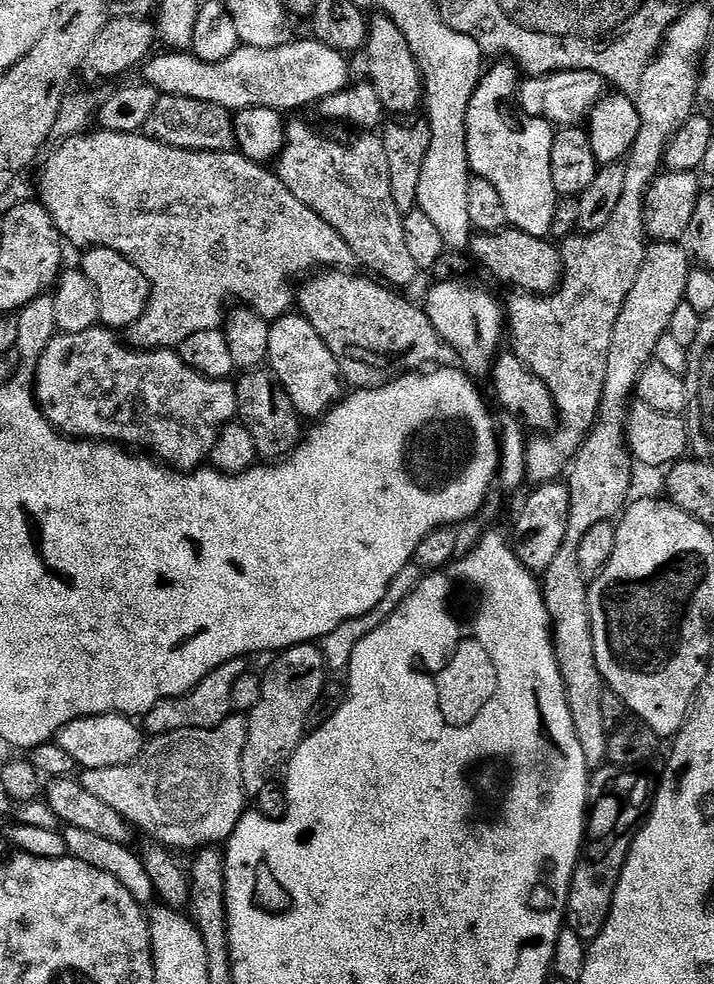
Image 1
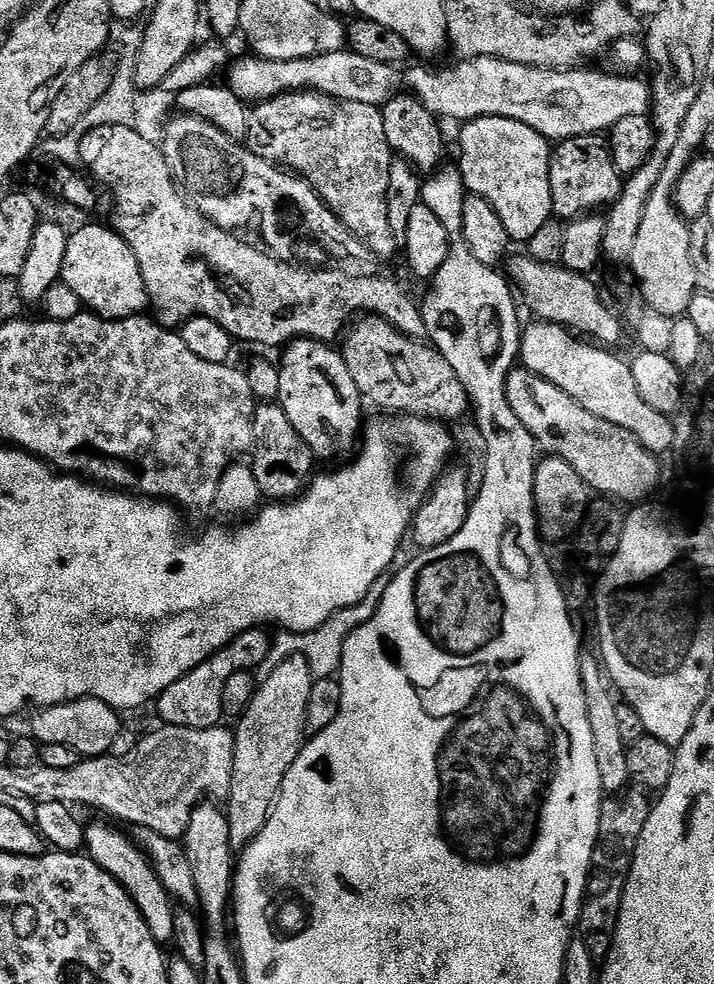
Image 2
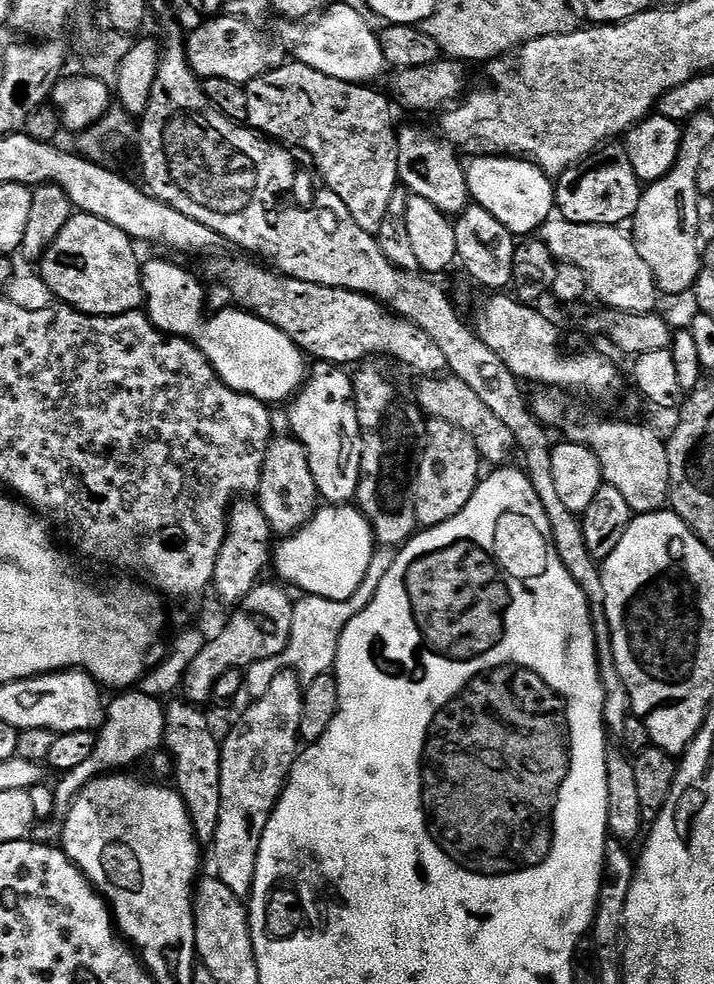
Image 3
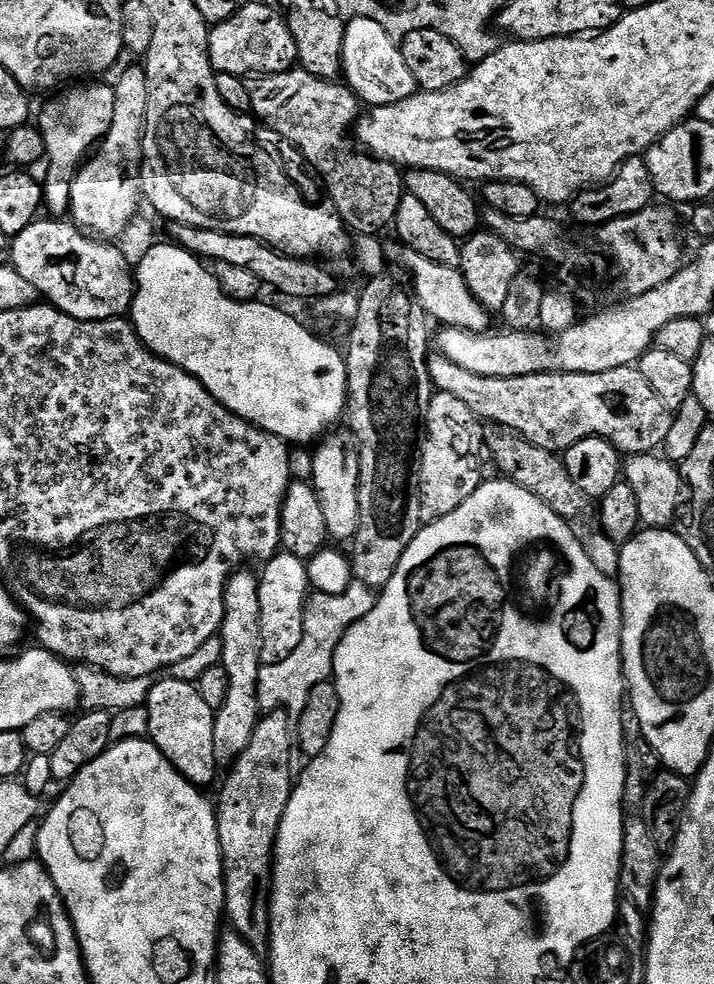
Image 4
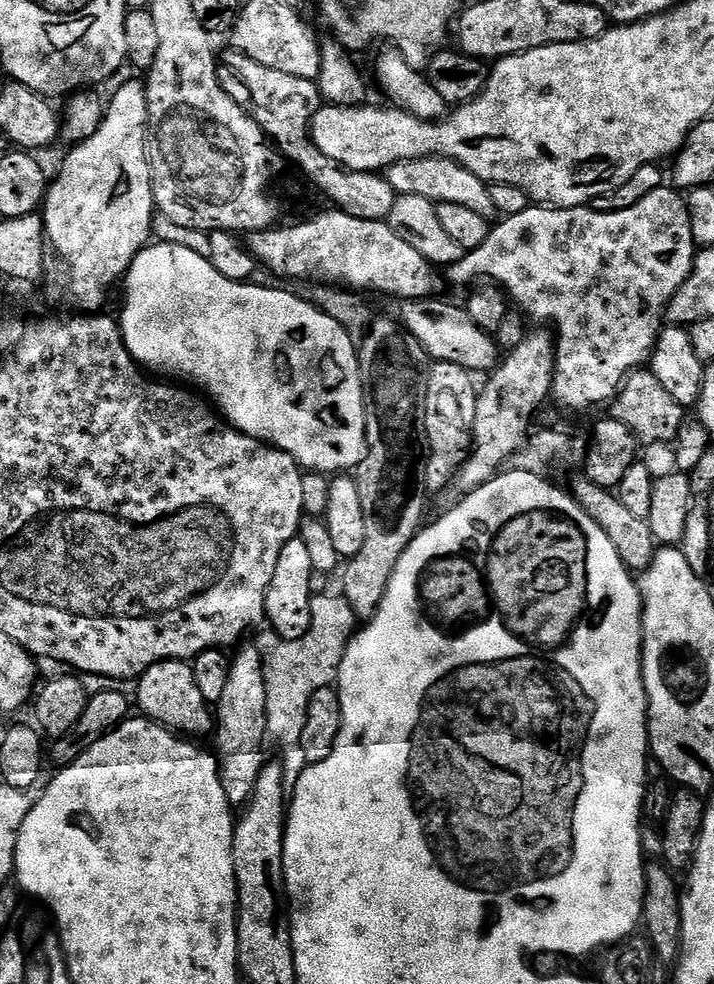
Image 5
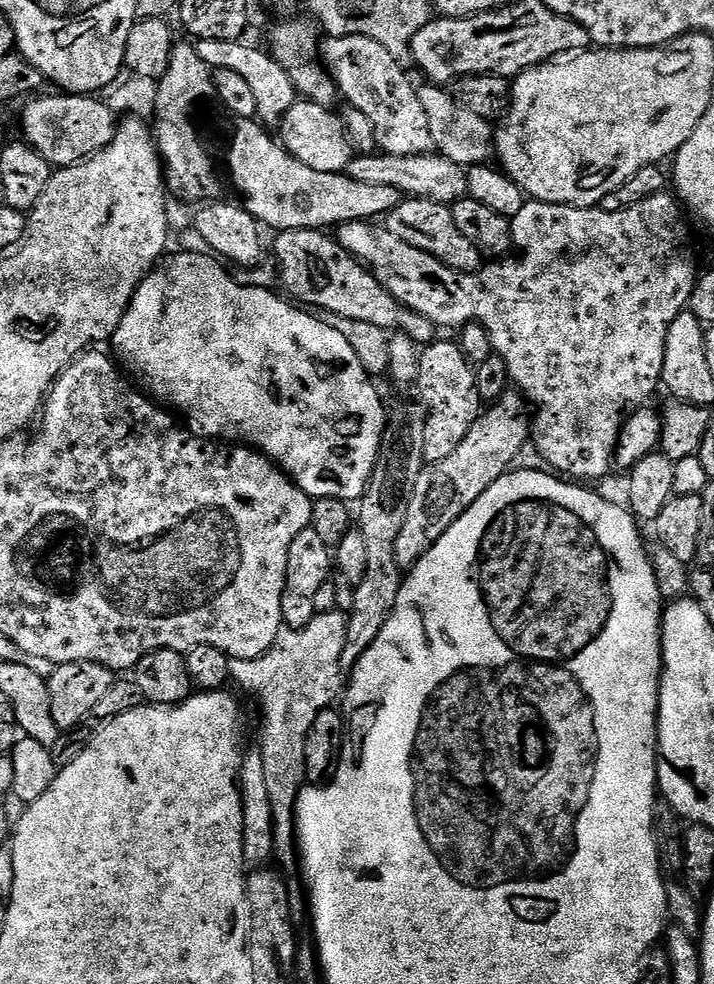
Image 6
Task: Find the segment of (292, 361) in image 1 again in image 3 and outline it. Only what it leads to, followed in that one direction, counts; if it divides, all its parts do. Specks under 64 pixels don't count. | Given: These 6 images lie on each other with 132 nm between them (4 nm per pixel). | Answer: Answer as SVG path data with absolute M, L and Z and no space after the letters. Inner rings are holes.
M317 363L311 369L306 387L291 401L288 417L291 435L300 441L310 458L321 501L332 506L348 506L356 500L362 478L364 435L356 408L356 385L343 367Z

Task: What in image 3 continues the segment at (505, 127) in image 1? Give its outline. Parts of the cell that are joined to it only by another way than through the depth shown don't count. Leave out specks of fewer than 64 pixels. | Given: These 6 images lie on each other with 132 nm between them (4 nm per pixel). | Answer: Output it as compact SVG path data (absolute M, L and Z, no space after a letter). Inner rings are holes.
M474 156L467 161L464 173L471 203L490 210L513 236L531 237L539 233L547 220L553 219L556 207L553 177L532 161L516 156Z

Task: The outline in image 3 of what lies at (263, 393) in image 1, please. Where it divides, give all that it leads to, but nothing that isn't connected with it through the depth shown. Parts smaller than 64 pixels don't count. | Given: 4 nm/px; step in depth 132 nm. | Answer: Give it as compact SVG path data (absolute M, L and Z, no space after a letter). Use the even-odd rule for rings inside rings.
M276 436L269 444L258 503L262 514L266 514L266 522L270 522L273 533L280 538L293 536L305 528L321 507L320 491L316 489L314 474L310 472L310 458L295 436Z

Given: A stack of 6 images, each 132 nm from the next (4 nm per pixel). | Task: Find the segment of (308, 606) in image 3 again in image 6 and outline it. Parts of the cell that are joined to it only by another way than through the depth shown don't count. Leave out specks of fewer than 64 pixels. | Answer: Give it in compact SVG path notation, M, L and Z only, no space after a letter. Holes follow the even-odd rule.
M343 611L321 612L306 626L281 628L278 638L266 654L253 660L230 659L232 680L240 683L246 691L253 692L264 707L264 737L258 741L258 747L262 754L262 767L266 770L266 787L270 794L270 810L274 816L274 860L275 863L280 863L279 871L288 879L288 898L292 911L296 914L306 908L306 888L300 881L302 856L298 851L296 838L296 803L302 799L306 788L306 734L310 734L310 726L314 726L314 718L318 718L320 711L337 703L336 695L340 692L342 679L342 646L346 646L347 633L348 617Z

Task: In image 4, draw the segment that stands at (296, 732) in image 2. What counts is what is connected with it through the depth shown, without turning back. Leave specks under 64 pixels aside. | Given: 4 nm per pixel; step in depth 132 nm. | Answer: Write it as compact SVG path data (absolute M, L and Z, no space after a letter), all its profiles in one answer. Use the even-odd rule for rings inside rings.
M277 710L261 715L256 723L254 738L250 746L242 750L236 763L227 769L228 777L219 785L220 800L216 804L218 838L224 859L224 910L227 923L254 950L267 953L272 939L272 873L274 853L278 848L280 823L288 814L288 803L294 799L294 779L292 780L292 752L294 753L294 728L287 712Z

